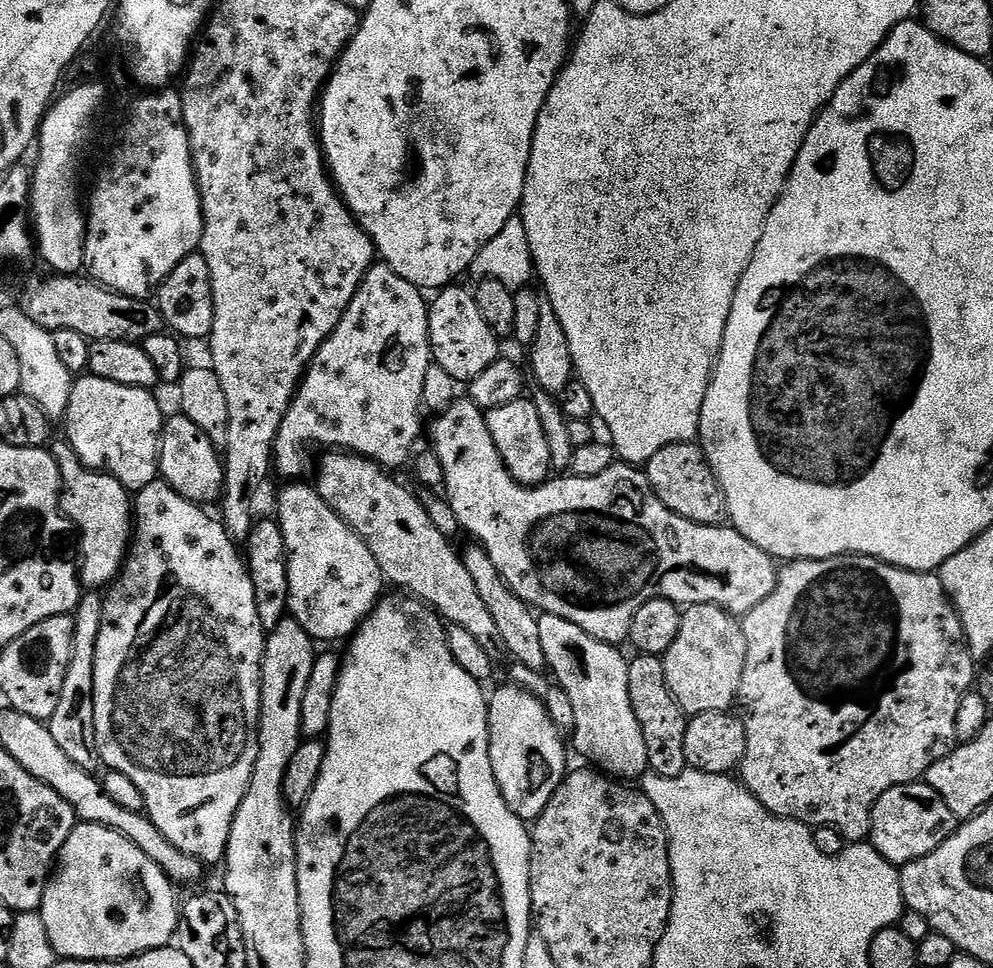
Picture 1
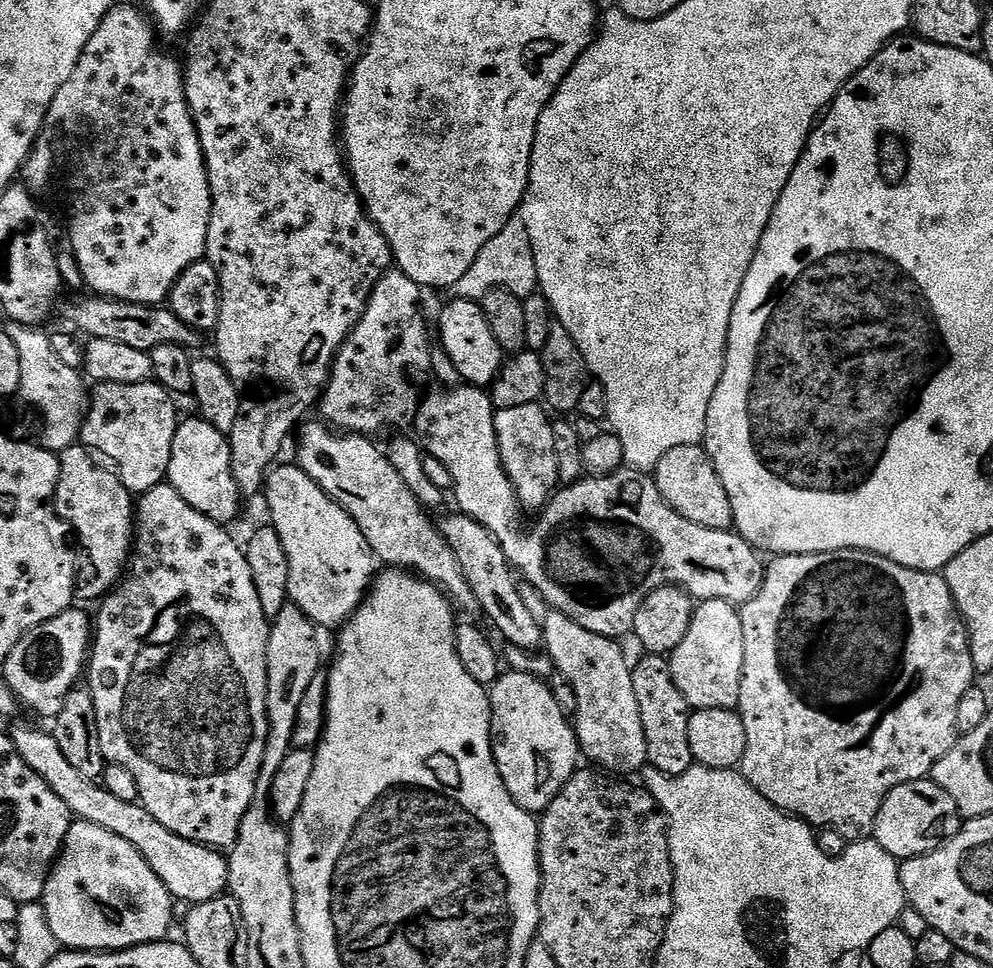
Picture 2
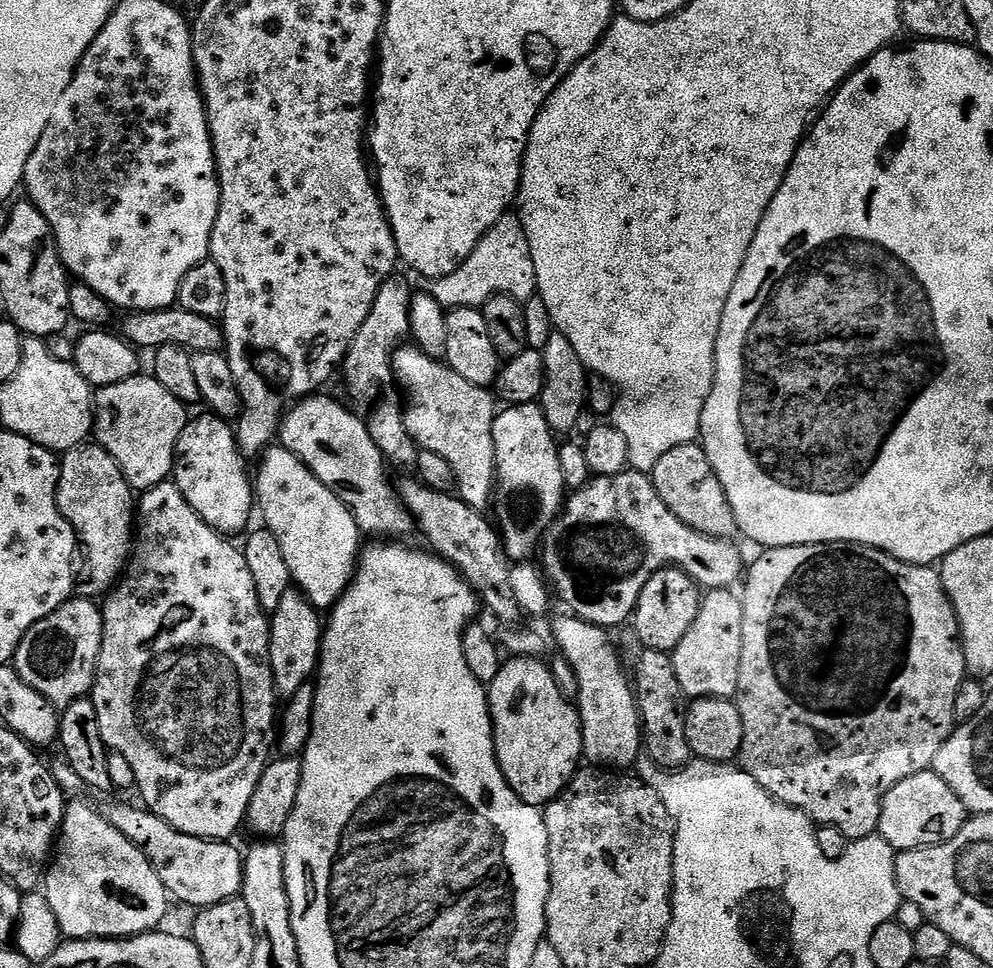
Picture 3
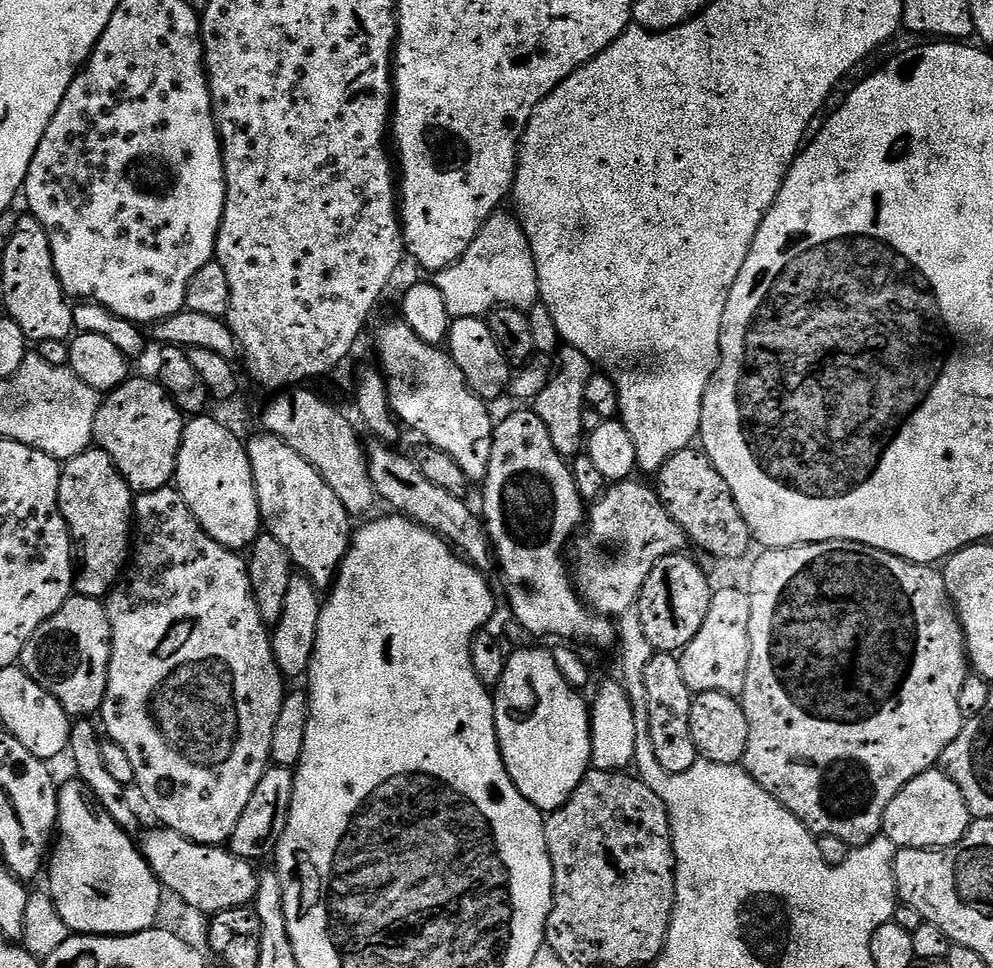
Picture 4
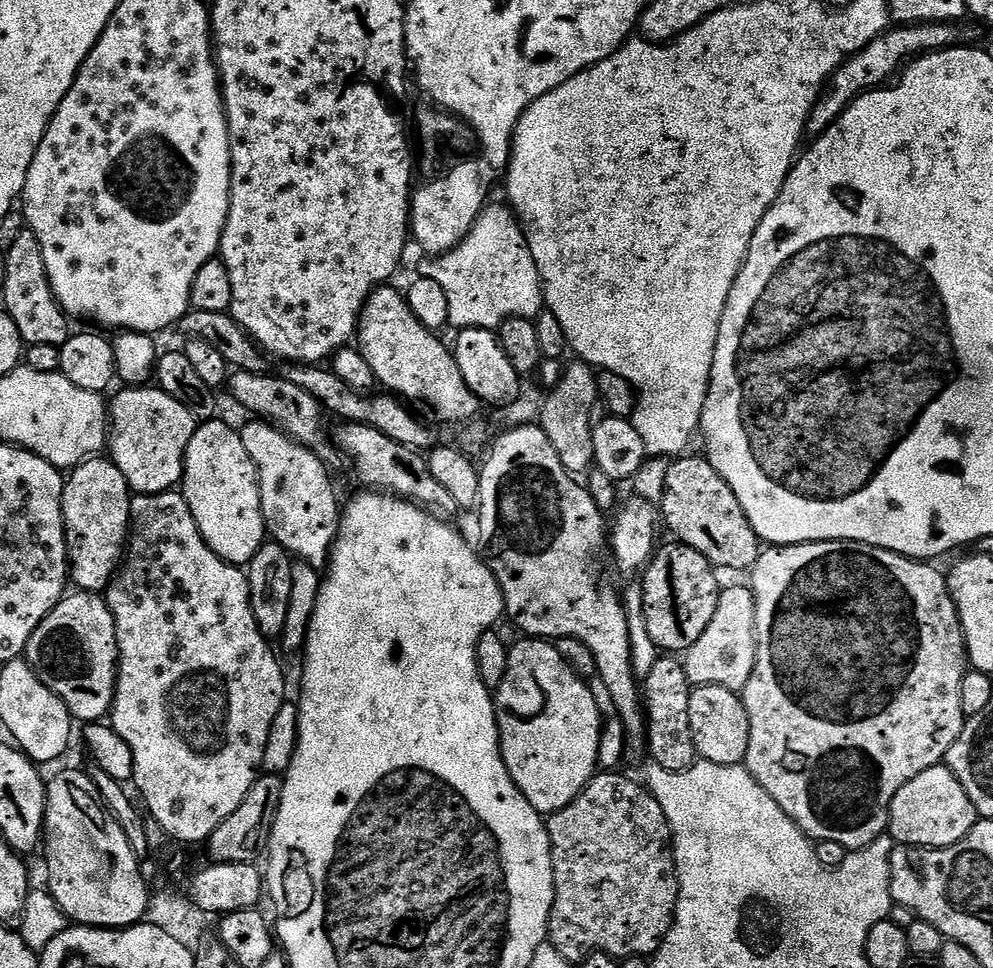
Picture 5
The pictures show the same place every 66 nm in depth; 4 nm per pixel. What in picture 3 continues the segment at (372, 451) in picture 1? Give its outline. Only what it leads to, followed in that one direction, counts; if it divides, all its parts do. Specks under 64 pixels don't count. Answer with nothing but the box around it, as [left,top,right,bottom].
[342,278,413,401]

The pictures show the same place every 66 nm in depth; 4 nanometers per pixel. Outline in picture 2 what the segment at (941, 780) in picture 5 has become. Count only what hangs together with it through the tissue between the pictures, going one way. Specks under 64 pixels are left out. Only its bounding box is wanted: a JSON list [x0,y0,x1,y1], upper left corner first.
[871,778,962,862]

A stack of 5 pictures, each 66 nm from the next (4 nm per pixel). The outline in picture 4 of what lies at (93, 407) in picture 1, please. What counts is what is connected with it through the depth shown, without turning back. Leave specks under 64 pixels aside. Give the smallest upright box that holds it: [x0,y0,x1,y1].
[95,378,186,493]

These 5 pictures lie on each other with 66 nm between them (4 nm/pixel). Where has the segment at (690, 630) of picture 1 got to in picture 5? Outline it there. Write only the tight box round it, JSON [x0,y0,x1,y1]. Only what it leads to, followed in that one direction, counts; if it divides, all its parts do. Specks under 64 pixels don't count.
[682,584,756,694]

